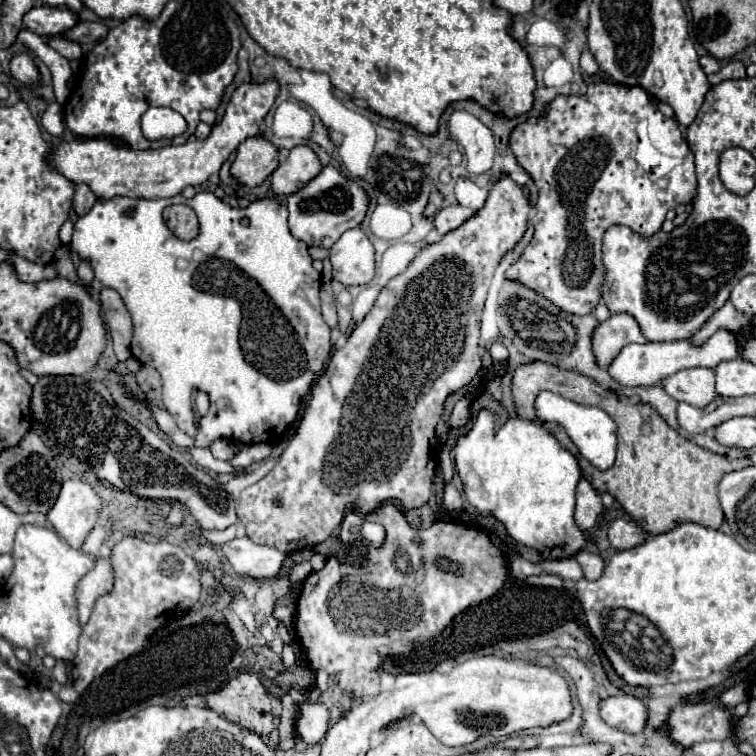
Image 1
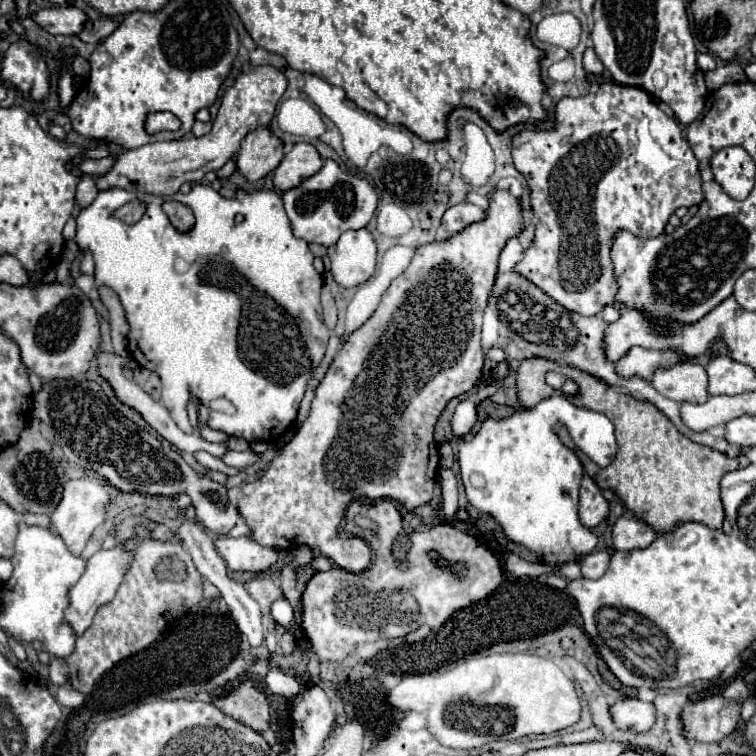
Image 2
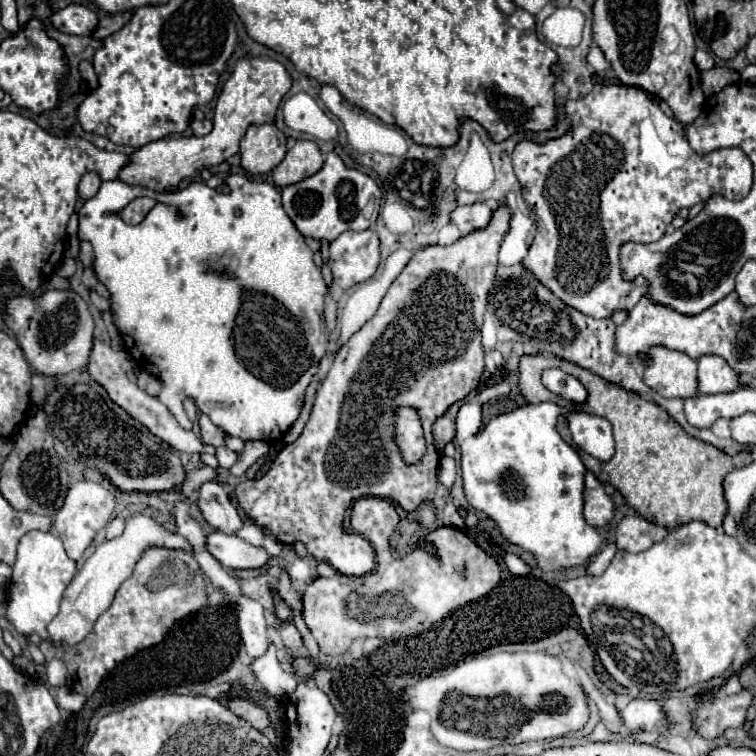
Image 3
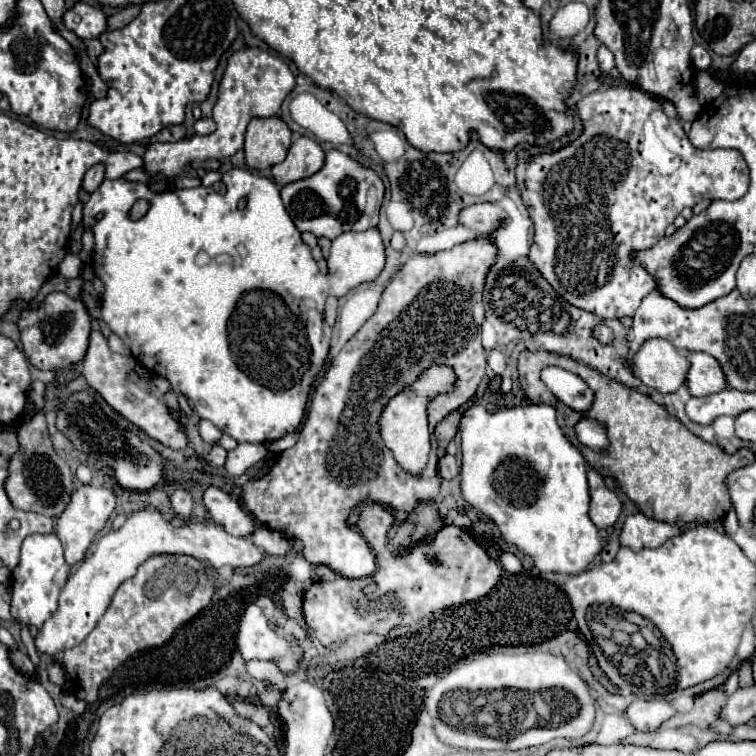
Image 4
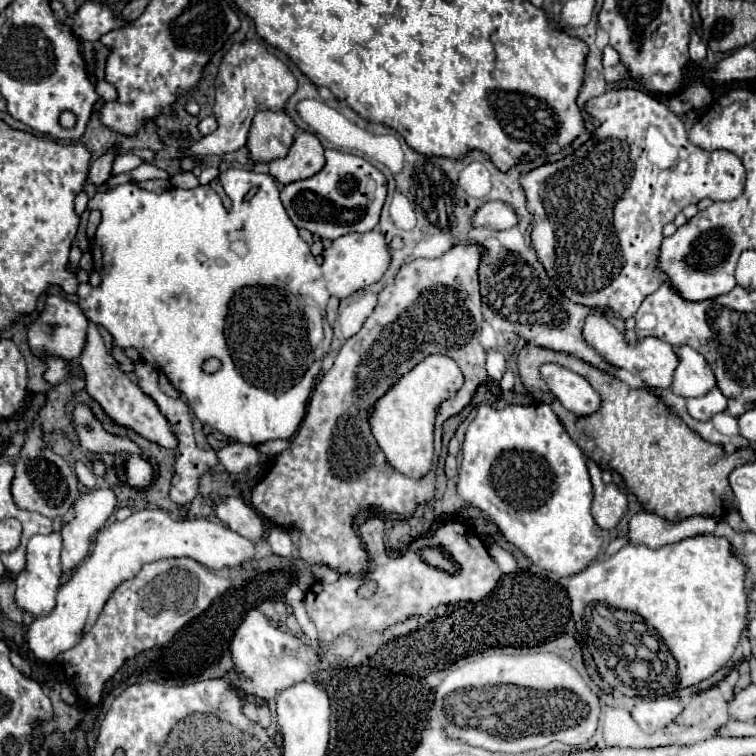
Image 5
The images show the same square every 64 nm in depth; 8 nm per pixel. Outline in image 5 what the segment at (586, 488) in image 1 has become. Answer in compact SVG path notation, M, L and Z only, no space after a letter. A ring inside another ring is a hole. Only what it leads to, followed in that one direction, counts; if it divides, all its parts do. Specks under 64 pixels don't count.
M588 460L588 472L590 472L592 488L594 488L594 502L592 502L594 522L600 528L610 530L618 524L618 520L628 510L626 496L616 488L616 484L604 484L602 482L602 478L600 478L602 470L592 460Z

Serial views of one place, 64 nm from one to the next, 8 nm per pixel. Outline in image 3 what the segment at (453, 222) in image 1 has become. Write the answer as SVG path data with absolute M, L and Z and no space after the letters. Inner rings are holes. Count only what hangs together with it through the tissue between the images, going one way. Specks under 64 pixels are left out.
M480 202L468 204L468 206L458 206L450 214L450 222L462 234L468 234L468 232L478 230L478 228L486 228L490 218L492 218L492 208L488 208L486 204L480 204Z

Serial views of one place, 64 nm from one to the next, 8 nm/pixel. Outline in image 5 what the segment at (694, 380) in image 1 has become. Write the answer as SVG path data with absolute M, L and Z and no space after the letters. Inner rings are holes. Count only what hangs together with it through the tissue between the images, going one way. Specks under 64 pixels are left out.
M592 314L592 316L588 316L588 320L584 324L584 340L590 346L594 346L614 366L640 376L648 388L668 390L674 382L674 372L678 368L678 356L674 352L674 346L660 338L644 338L634 344L628 344L626 338L608 322L608 318L604 314Z

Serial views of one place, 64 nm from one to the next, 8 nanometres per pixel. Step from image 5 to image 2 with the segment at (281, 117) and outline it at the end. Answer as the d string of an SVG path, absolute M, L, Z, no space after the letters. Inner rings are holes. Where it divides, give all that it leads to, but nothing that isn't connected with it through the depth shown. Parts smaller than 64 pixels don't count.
M258 128L242 140L236 168L248 182L258 182L280 164L282 148L282 142L268 128Z

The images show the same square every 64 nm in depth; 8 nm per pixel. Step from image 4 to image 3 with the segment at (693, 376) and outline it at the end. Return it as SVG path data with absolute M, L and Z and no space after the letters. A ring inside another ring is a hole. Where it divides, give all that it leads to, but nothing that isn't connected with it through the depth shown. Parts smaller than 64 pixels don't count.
M702 356L698 358L698 376L700 376L700 394L720 394L736 392L742 388L740 376L728 362L720 356Z

